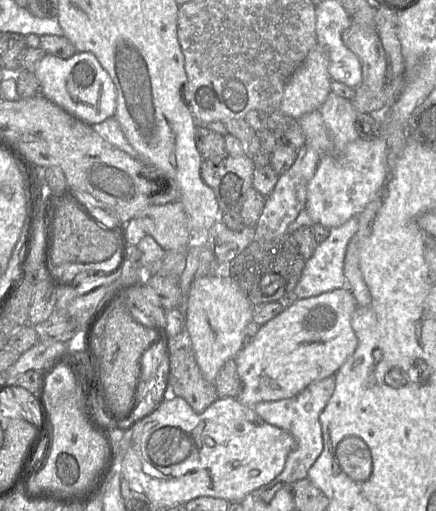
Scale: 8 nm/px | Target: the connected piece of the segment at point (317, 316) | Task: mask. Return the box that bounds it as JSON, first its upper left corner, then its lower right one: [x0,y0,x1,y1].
[235,287,358,407]

